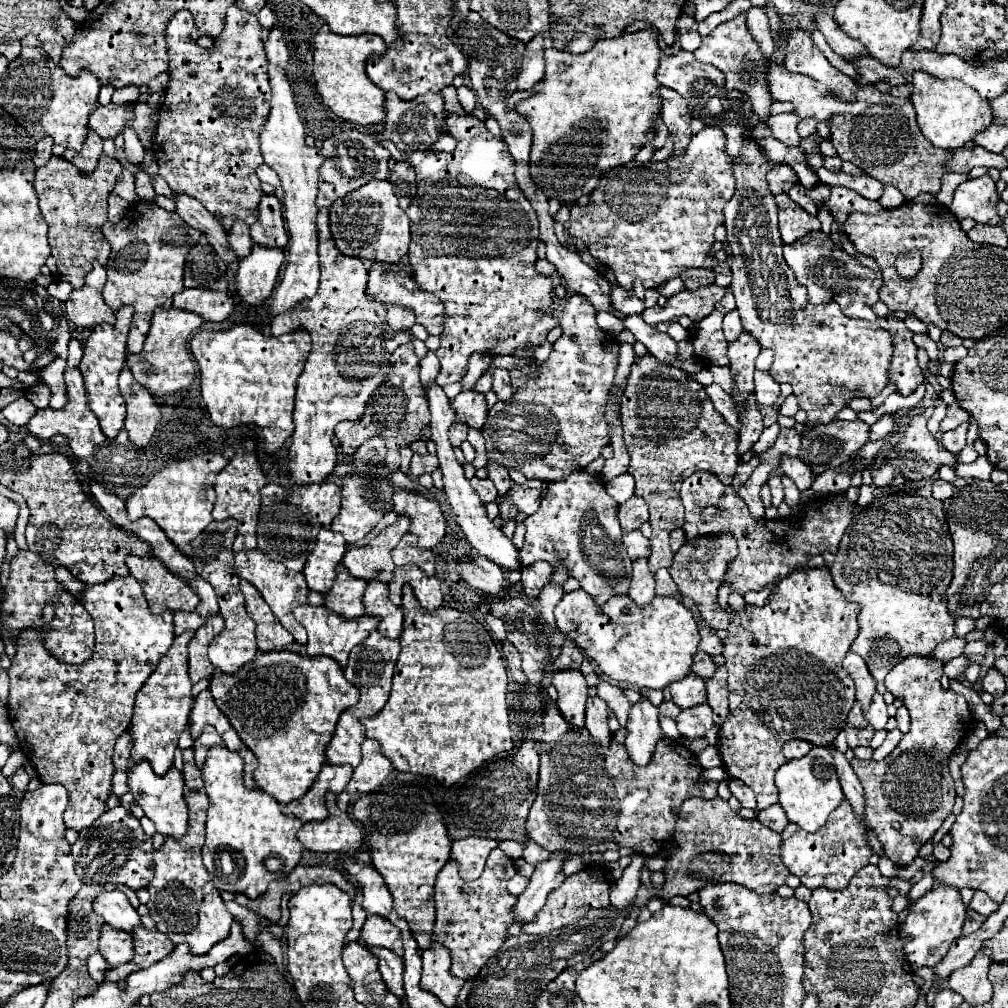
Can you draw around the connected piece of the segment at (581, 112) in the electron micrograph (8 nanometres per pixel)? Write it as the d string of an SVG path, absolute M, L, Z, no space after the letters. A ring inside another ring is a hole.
M654 28L624 34L610 40L600 40L586 54L570 54L550 48L544 52L546 72L544 88L532 92L532 96L516 104L516 112L522 114L534 132L532 152L530 152L530 172L536 186L548 196L560 202L576 202L580 196L592 194L604 172L630 162L648 140L648 132L656 130L654 116L662 110L662 100L658 94L656 68L660 60L658 34Z

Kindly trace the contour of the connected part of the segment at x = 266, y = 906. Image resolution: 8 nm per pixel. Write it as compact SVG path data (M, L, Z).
M276 880L274 884L270 884L268 892L264 896L260 896L258 900L250 900L242 894L238 894L234 900L240 904L240 906L246 906L250 910L254 910L258 916L270 920L272 924L276 924L280 920L280 900L282 896L286 894L286 888L282 888L282 884Z

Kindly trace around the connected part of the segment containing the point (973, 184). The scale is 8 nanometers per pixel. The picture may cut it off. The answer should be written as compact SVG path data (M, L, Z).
M982 176L958 186L950 212L954 212L958 220L972 218L978 224L1002 224L1002 218L996 212L998 202L1000 196L996 192L994 180L990 176Z

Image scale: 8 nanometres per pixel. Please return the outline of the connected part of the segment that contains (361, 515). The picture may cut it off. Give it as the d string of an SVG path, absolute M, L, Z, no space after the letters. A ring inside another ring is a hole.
M348 472L342 478L342 510L340 514L332 520L330 530L332 532L340 532L344 536L344 540L350 542L358 542L362 538L366 538L374 526L380 522L380 518L394 510L394 502L392 502L394 490L390 482L378 482L378 484L364 484L362 478L356 472Z

